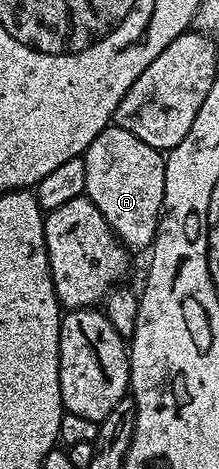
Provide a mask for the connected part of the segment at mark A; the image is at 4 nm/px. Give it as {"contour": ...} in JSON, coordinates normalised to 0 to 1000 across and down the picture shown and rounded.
{"contour":[[[498,267],[429,292],[374,337],[393,365],[379,414],[484,463],[511,495],[589,531],[689,529],[749,448],[753,333],[667,301],[630,301],[612,284]]]}

